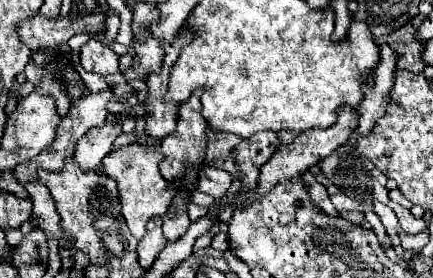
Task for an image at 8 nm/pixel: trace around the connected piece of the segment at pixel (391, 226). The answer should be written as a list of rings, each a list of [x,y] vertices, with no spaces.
[[[374,203],[374,213],[382,219],[382,223],[384,223],[388,235],[390,235],[392,241],[394,241],[394,249],[396,249],[400,261],[402,261],[402,259],[404,259],[404,257],[402,257],[404,249],[400,247],[400,239],[398,239],[398,229],[400,229],[400,225],[398,225],[398,217],[396,217],[396,213],[394,213],[390,207],[382,205],[382,203]]]

